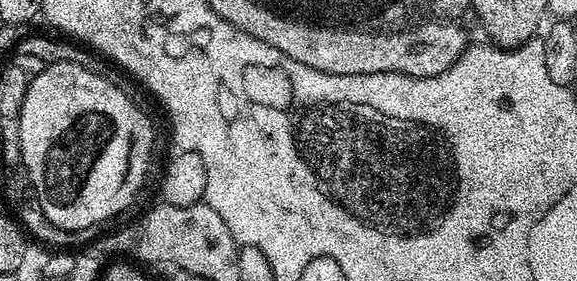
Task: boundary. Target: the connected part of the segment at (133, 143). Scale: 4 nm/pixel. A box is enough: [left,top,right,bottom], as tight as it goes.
[20,63,152,231]

